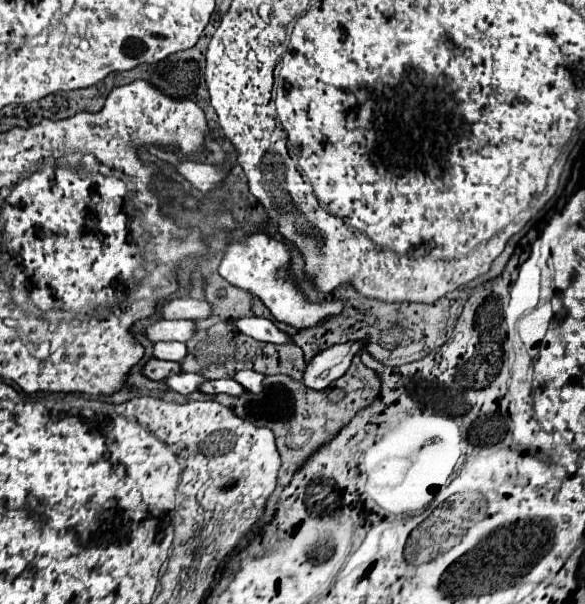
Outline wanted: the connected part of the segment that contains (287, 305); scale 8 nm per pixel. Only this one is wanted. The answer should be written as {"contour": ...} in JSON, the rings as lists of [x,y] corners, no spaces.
{"contour":[[[259,229],[247,241],[243,241],[243,243],[235,241],[235,243],[231,243],[227,247],[225,256],[221,265],[219,265],[219,273],[221,273],[221,277],[225,277],[235,287],[247,289],[253,295],[257,295],[269,307],[269,311],[273,313],[273,317],[277,321],[285,321],[285,323],[289,323],[289,325],[293,325],[297,329],[313,327],[319,321],[323,321],[323,319],[327,319],[331,315],[337,315],[341,311],[341,307],[343,307],[341,301],[329,301],[329,303],[313,305],[313,303],[305,301],[303,293],[299,293],[295,289],[295,281],[287,271],[289,257],[291,257],[291,253],[281,241],[275,241],[275,239],[267,237],[265,231]]]}

